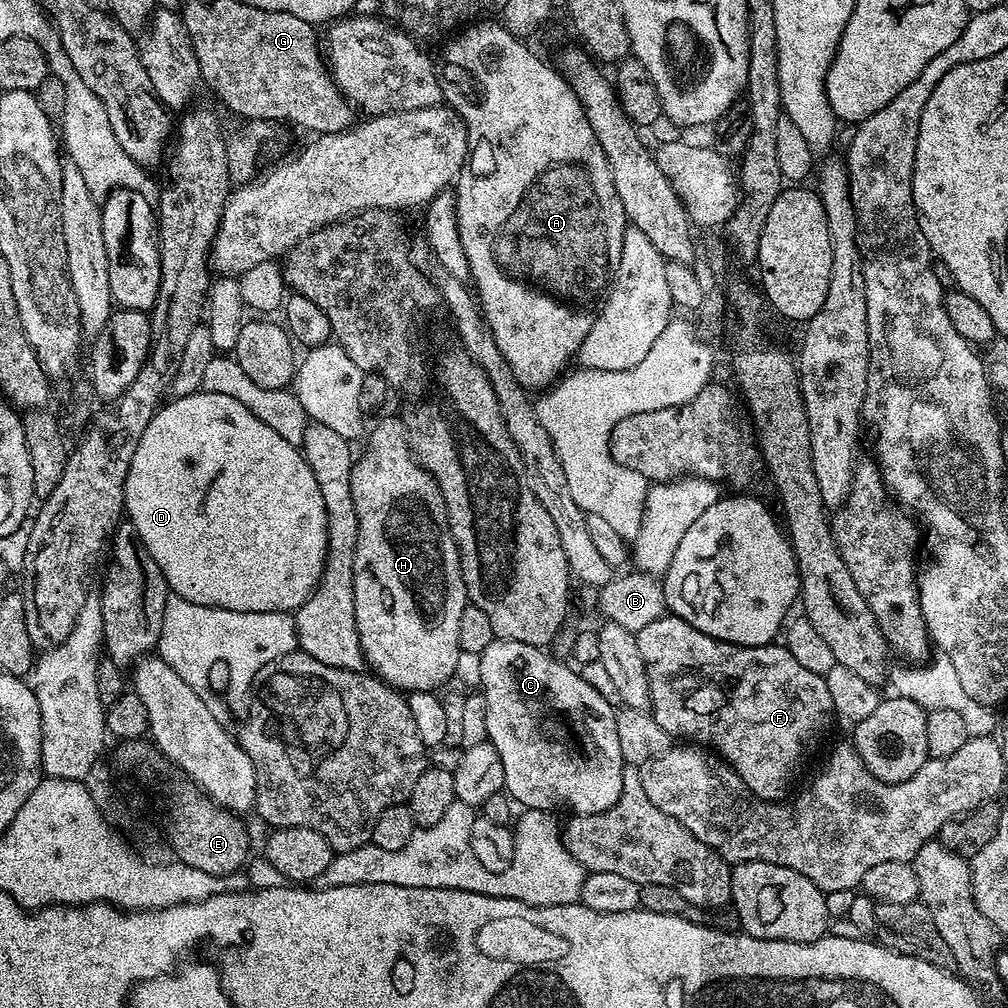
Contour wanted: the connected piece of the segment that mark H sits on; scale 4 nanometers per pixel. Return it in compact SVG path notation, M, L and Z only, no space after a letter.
M388 416L373 426L372 433L368 436L368 449L361 456L359 453L358 459L353 463L350 474L350 494L354 498L354 510L358 514L358 540L352 567L354 572L354 614L356 615L358 638L364 651L367 667L384 683L391 685L401 693L436 692L447 680L451 681L455 677L456 659L460 653L459 622L462 620L464 608L470 601L460 569L460 555L448 525L448 511L444 505L442 494L438 490L438 482L413 458L408 445L408 429L404 427L403 419L395 420L394 417Z

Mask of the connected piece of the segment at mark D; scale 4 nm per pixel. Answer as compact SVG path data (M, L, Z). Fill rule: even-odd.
M198 391L189 396L169 399L163 406L157 408L154 418L150 418L150 426L142 430L138 450L134 450L134 462L130 462L130 470L126 474L124 510L150 558L162 572L169 593L186 598L186 602L194 602L198 606L235 612L292 614L304 605L306 598L316 589L316 583L320 580L324 569L324 558L328 549L326 506L322 503L322 490L318 490L314 470L310 470L303 451L297 445L286 442L286 438L270 430L266 422L254 418L254 414L250 414L250 410L242 406L242 402L234 402L234 398L229 398L226 394Z

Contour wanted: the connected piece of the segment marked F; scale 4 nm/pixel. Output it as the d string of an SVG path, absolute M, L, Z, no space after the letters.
M671 614L660 616L654 622L650 622L650 626L642 626L642 630L636 633L636 641L638 642L638 651L642 654L642 666L646 670L646 678L648 679L648 689L652 699L650 711L652 717L658 722L658 726L662 726L662 730L666 730L666 734L670 738L685 736L688 739L685 741L691 742L696 746L703 746L719 756L736 773L740 783L748 789L755 799L765 802L779 801L783 797L780 795L791 786L792 779L796 776L796 771L803 766L804 755L807 754L808 747L827 730L828 723L834 720L832 703L830 702L830 690L826 690L824 676L811 670L806 670L783 643L773 642L762 646L754 646L753 648L727 644L718 638L710 638L710 634L702 634L698 630L694 630L694 626L690 626L690 622Z

